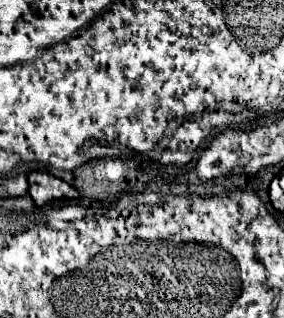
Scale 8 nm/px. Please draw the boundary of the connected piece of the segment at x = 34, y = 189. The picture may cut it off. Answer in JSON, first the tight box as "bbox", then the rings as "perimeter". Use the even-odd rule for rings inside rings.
{"bbox":[27,172,79,206],"perimeter":[[[31,172],[27,180],[29,180],[29,194],[37,206],[43,206],[59,198],[69,198],[69,200],[79,198],[79,192],[71,184],[55,178],[49,172]]]}

